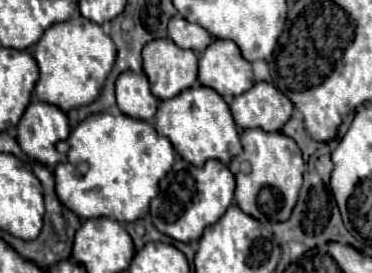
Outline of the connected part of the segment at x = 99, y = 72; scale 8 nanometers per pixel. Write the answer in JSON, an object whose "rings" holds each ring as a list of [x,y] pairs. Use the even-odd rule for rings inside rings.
{"rings":[[[72,17],[68,21],[54,23],[44,31],[42,39],[36,43],[34,59],[40,67],[40,79],[34,89],[36,97],[44,103],[68,111],[90,105],[100,97],[104,81],[116,59],[116,45],[100,25],[84,17]]]}

